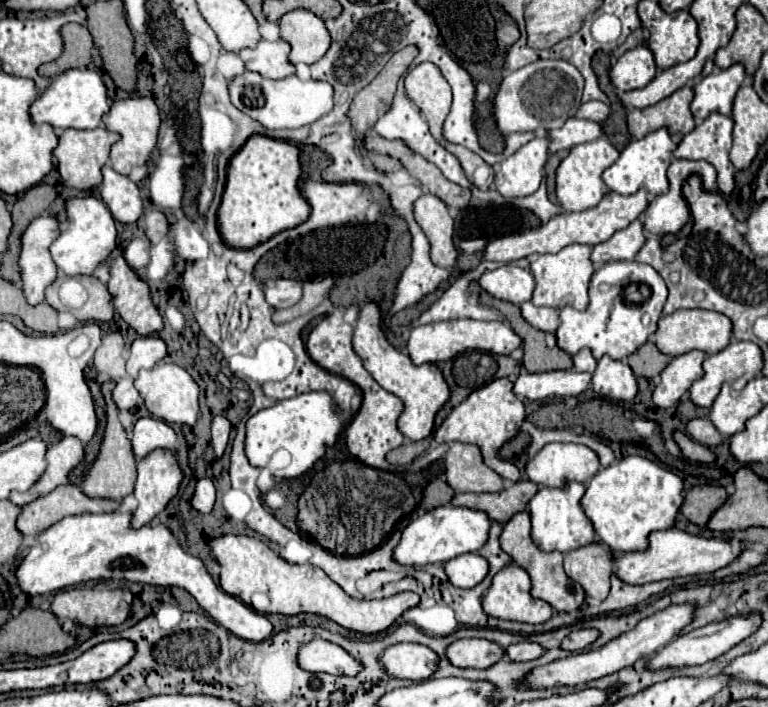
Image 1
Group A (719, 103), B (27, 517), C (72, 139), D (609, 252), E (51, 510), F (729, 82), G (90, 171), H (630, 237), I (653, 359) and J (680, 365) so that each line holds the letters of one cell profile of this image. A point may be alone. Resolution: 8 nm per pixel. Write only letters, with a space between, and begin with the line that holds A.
A F
B E
C G
D H
I
J

